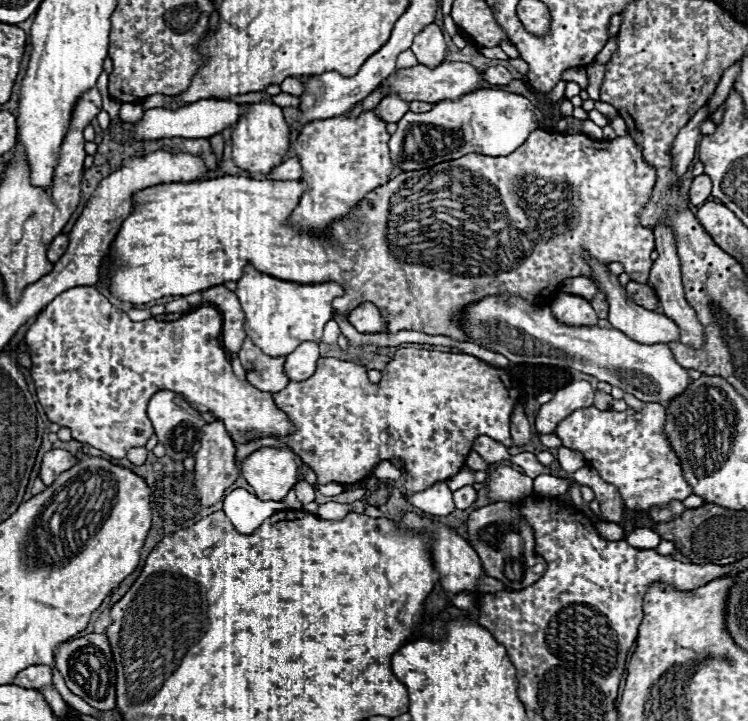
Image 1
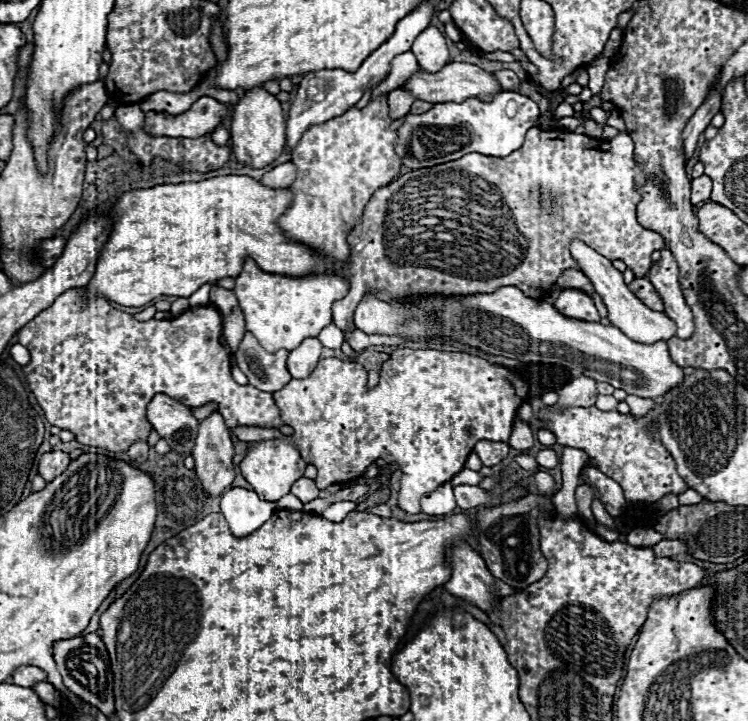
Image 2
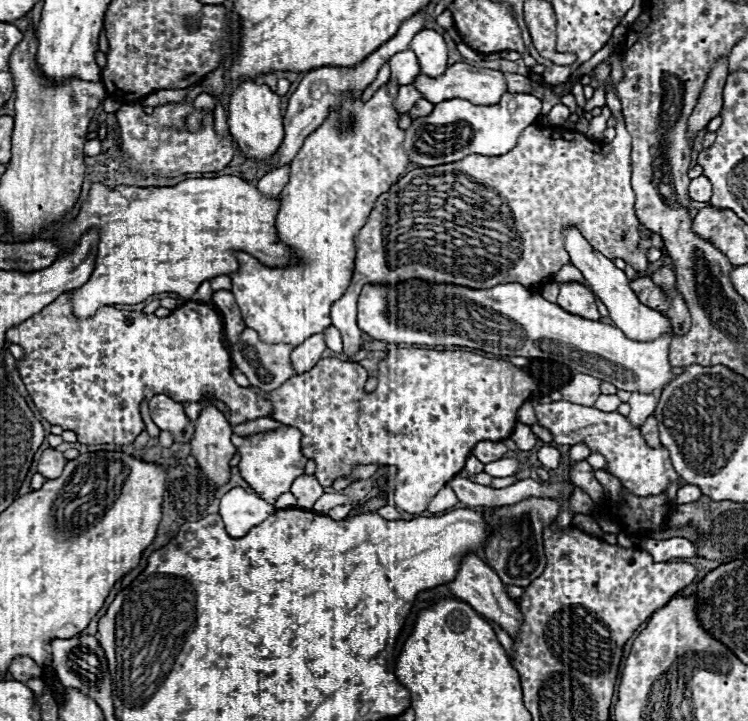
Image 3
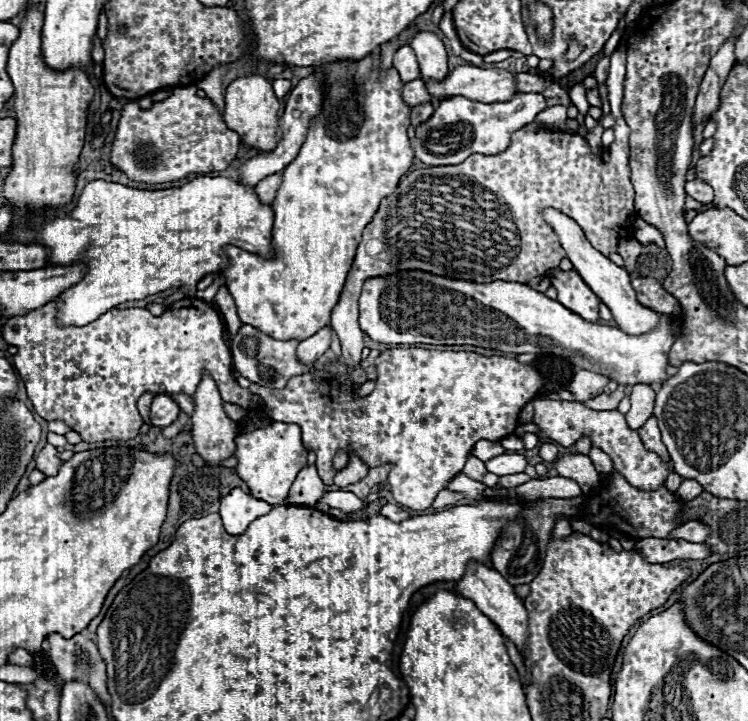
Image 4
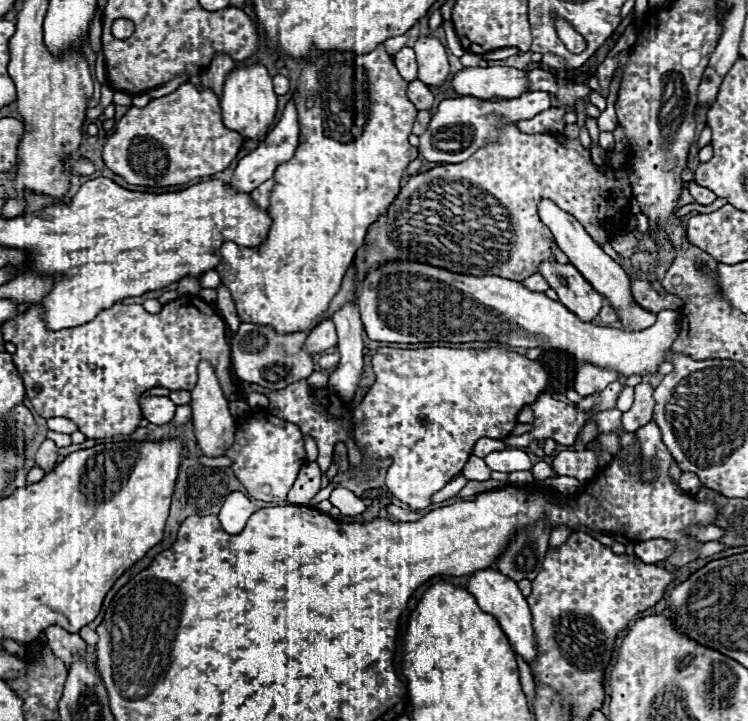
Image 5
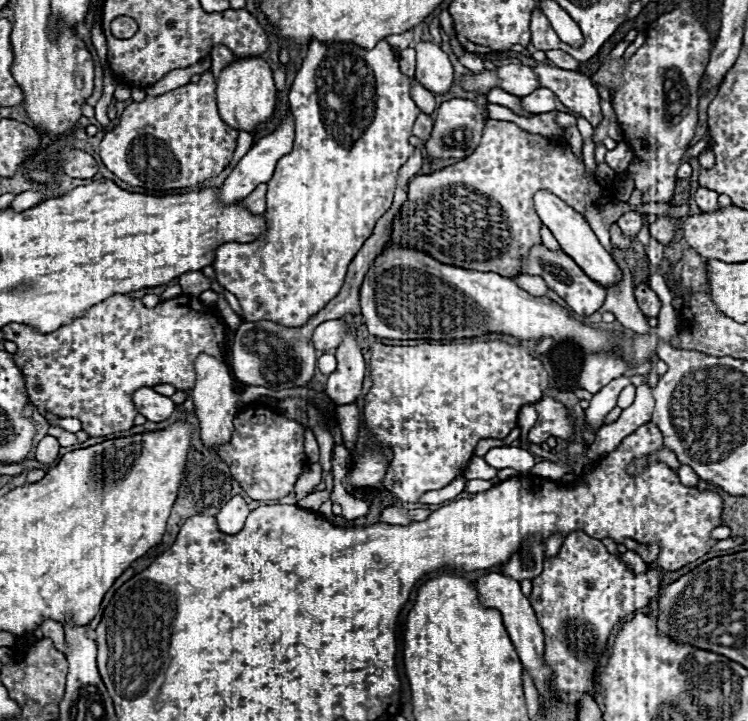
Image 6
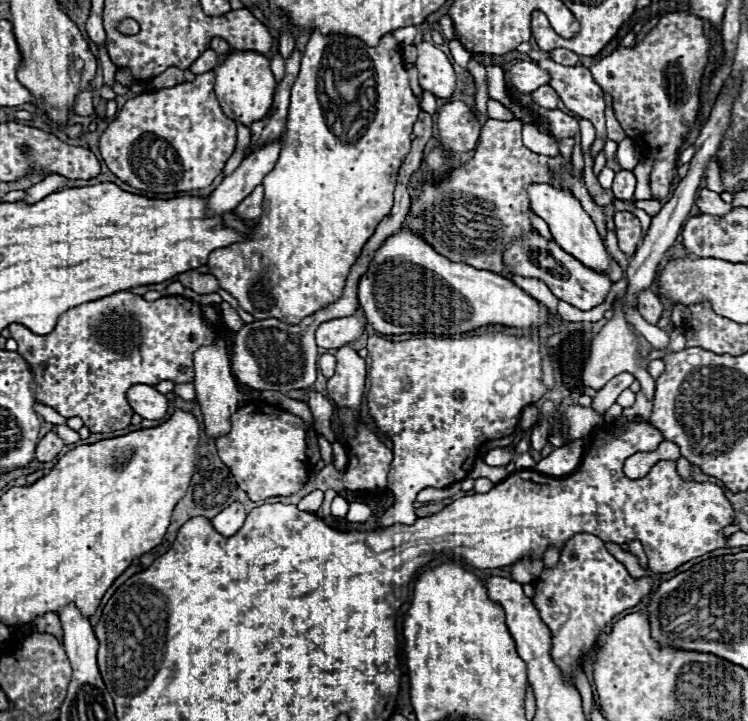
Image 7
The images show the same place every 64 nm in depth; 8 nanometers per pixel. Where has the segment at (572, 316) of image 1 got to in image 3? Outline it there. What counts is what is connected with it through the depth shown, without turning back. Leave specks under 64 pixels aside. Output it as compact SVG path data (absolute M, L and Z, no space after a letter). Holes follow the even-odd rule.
M560 282L560 294L558 294L558 306L562 306L566 312L582 316L586 320L600 320L598 308L596 308L596 296L580 282Z

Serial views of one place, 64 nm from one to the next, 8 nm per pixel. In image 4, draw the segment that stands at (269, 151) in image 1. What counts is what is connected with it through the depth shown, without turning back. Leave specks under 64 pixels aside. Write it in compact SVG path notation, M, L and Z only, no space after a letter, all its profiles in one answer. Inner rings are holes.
M254 72L250 76L236 78L228 84L226 96L224 96L224 122L230 130L238 132L242 138L242 144L256 148L256 150L272 150L276 142L280 140L278 132L278 108L280 102L272 90L272 84L264 78L264 74Z

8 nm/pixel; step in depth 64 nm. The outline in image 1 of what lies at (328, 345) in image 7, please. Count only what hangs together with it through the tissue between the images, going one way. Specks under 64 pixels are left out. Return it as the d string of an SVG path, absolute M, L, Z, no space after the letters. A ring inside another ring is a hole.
M304 342L300 344L294 352L290 352L286 356L286 364L284 364L284 372L290 380L306 380L314 374L316 370L316 362L320 358L318 352L318 344L316 342Z

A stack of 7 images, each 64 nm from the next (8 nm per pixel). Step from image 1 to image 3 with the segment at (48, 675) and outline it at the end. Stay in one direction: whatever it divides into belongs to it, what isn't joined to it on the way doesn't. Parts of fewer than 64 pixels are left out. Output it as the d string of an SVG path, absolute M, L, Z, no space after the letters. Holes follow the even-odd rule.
M18 656L16 660L12 660L10 664L10 674L14 676L14 680L18 682L24 682L26 678L32 678L32 676L42 676L42 668L28 656Z

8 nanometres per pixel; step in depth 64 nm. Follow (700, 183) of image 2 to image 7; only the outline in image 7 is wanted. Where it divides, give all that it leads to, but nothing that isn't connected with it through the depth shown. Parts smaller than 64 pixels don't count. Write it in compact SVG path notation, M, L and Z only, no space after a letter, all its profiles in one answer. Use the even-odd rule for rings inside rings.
M700 188L696 206L700 208L702 214L708 214L708 216L724 216L724 212L728 212L728 208L732 208L732 204L726 204L720 198L720 194L710 192L708 188Z

